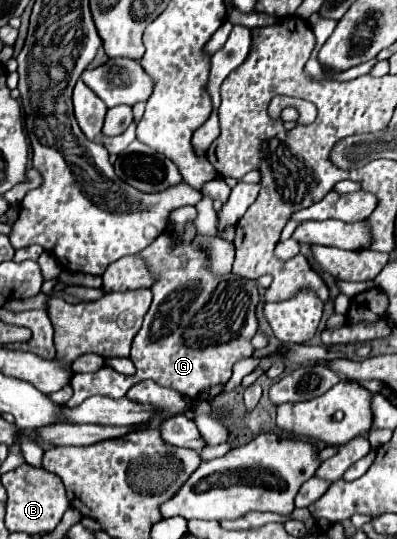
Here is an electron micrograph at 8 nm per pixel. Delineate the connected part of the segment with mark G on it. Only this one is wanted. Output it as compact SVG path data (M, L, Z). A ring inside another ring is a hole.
M183 206L171 214L171 226L163 232L147 250L143 258L155 272L157 282L153 290L153 304L145 314L145 322L133 340L131 360L137 368L135 376L123 376L109 366L95 374L75 374L71 380L73 396L67 406L75 408L91 394L109 398L123 398L125 392L145 378L155 380L161 386L169 386L183 396L195 400L203 388L227 384L231 368L237 360L253 354L251 338L257 334L259 322L255 306L261 302L259 286L255 280L241 278L237 274L215 276L205 250L195 248L193 242L181 242L179 234L187 222L195 222L197 208ZM177 242L175 248L171 244ZM221 294L221 308L219 308ZM237 312L237 314L231 314Z

